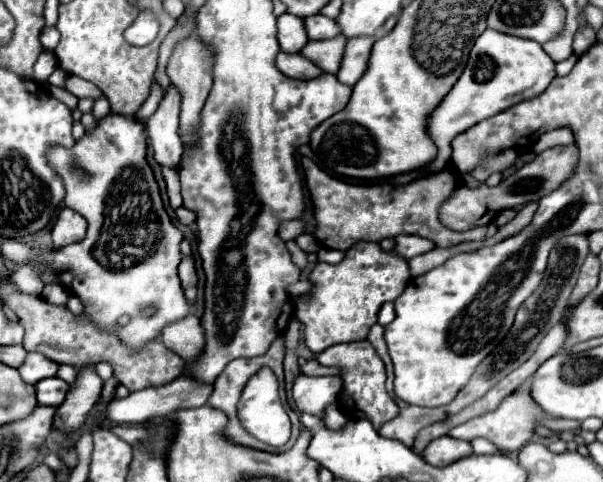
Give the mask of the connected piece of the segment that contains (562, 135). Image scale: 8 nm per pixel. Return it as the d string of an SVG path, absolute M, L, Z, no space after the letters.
M562 126L562 128L554 128L554 130L548 130L546 134L542 134L535 144L536 155L540 154L542 150L546 148L552 148L552 146L566 146L566 144L572 144L574 142L574 136L572 136L572 130Z

